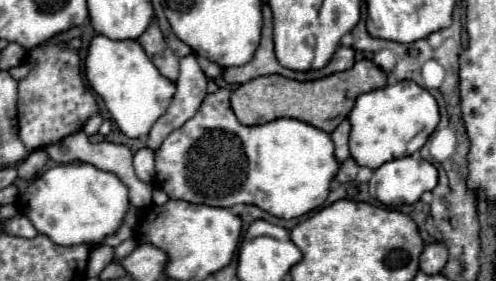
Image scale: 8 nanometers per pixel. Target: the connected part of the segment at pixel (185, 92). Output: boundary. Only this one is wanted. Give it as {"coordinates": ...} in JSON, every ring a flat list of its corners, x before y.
{"coordinates":[[193,54,181,58,181,74,175,86,177,86,177,92,171,100,169,110,153,124,149,132,147,146,153,150,161,146,167,134,183,126,183,122,187,122,197,112,203,98,207,96,207,78]]}

